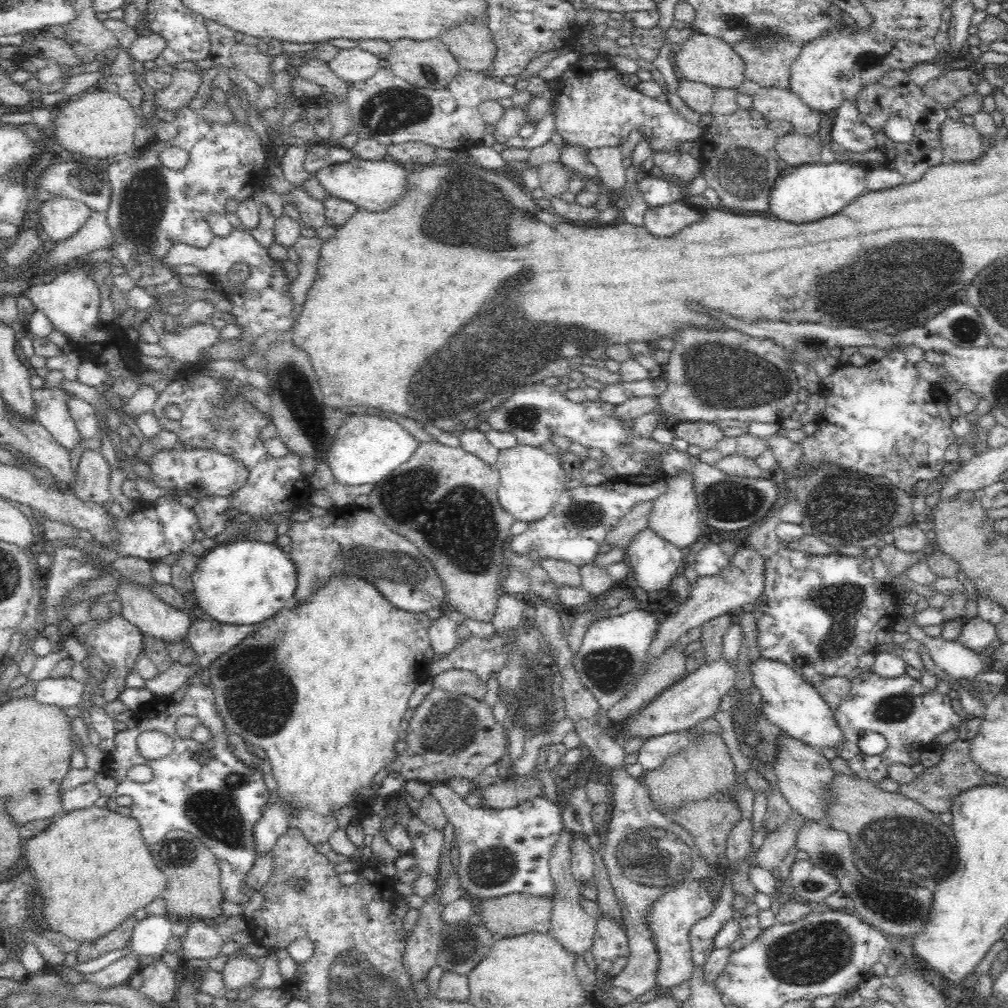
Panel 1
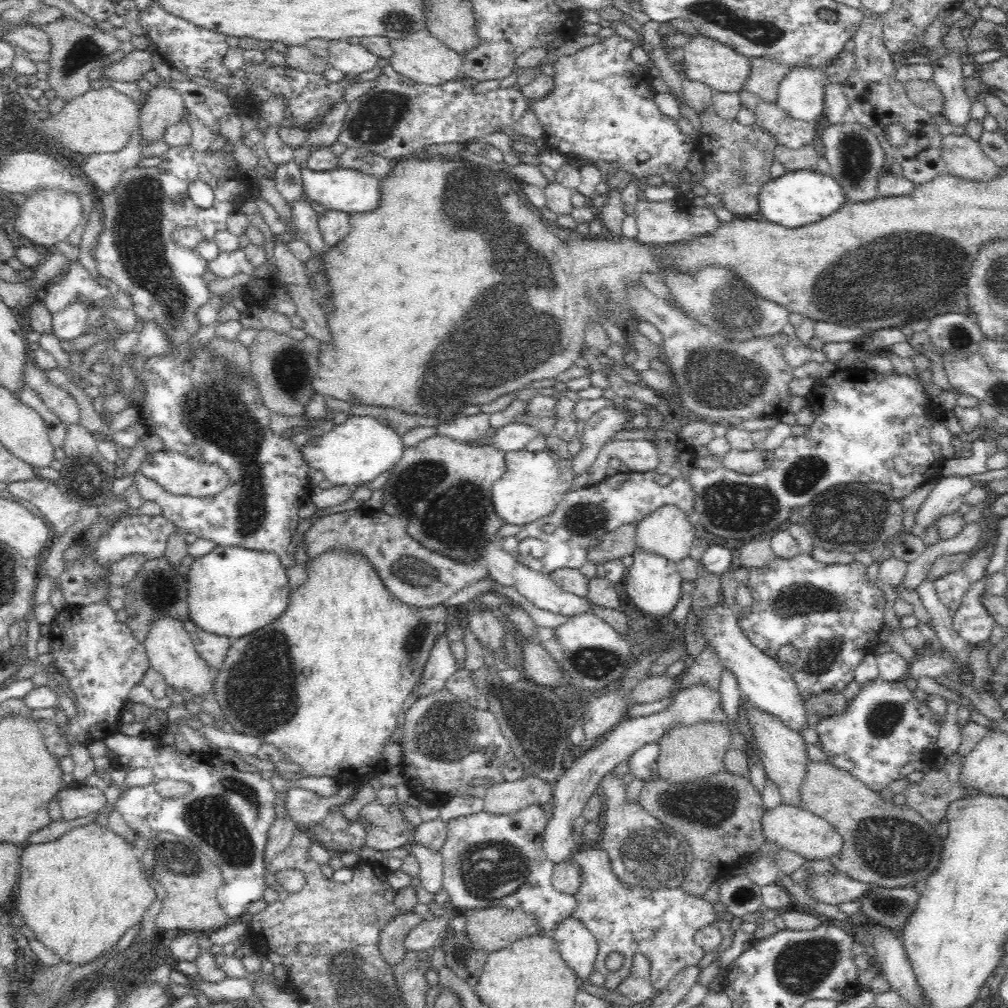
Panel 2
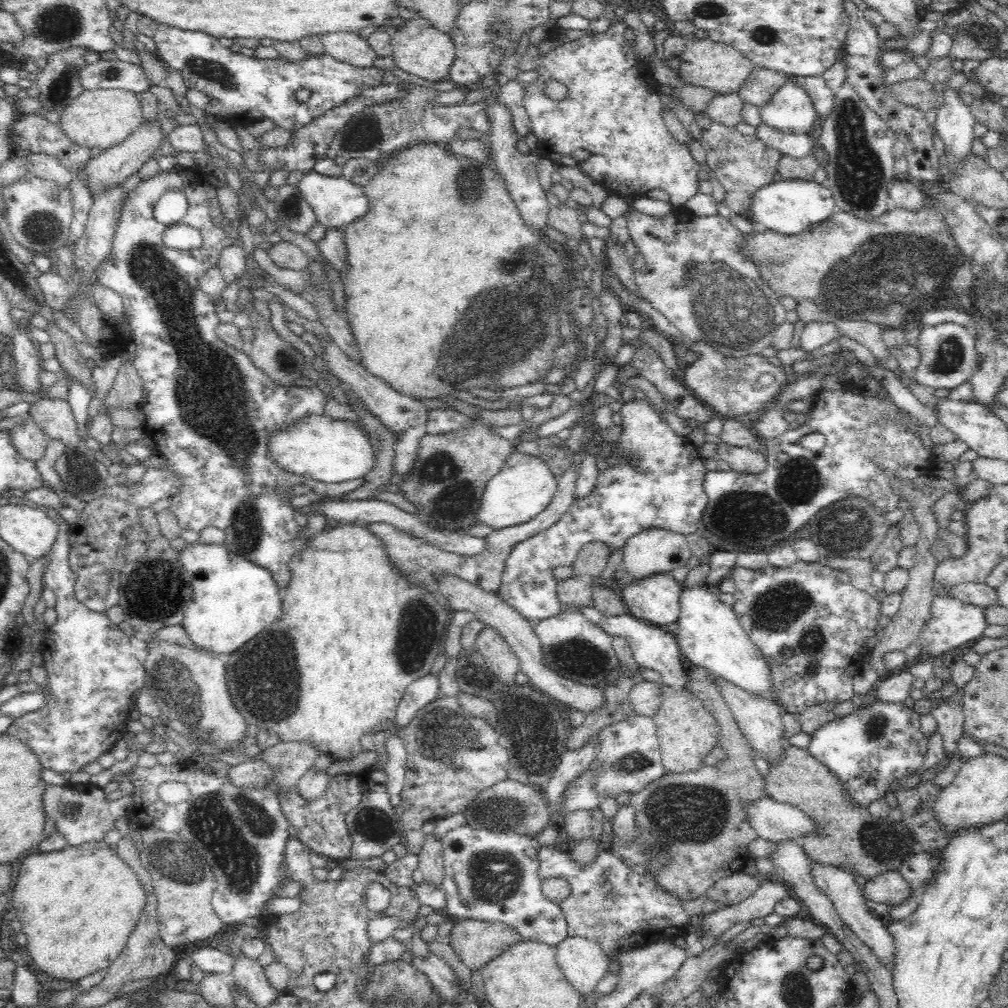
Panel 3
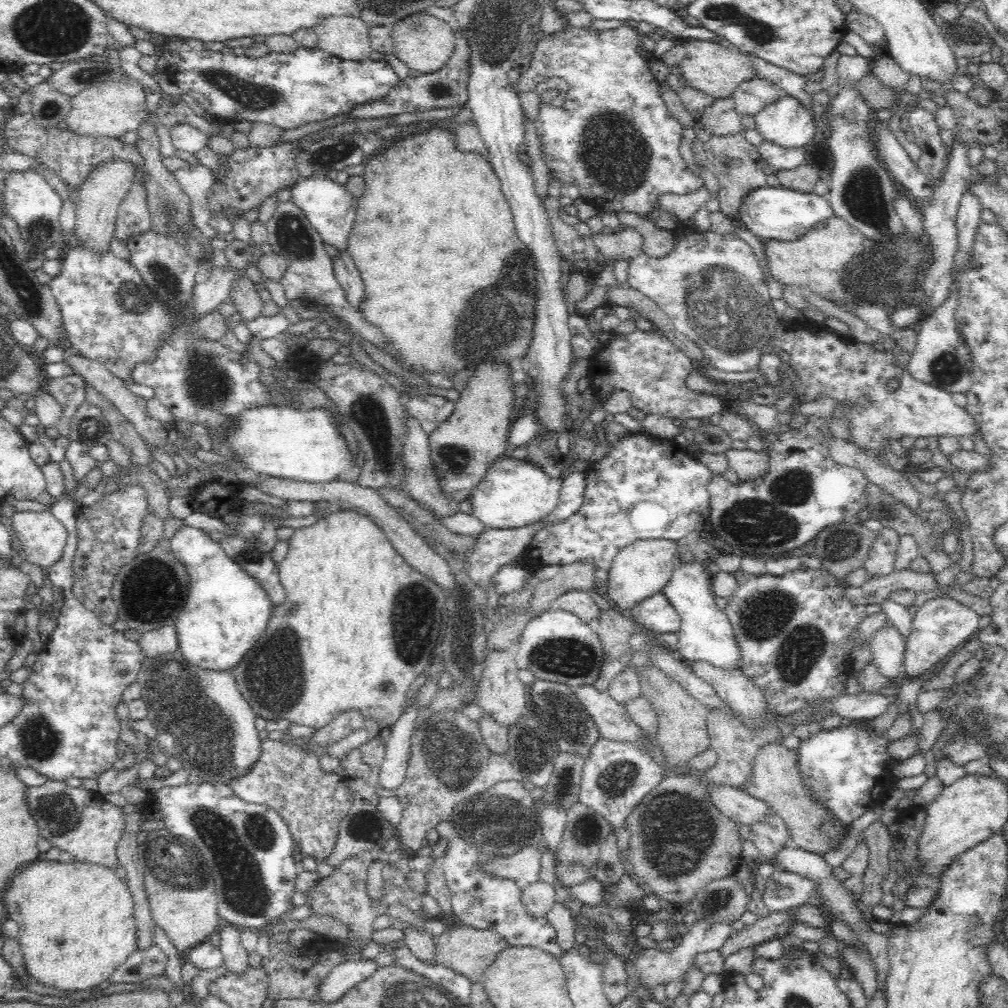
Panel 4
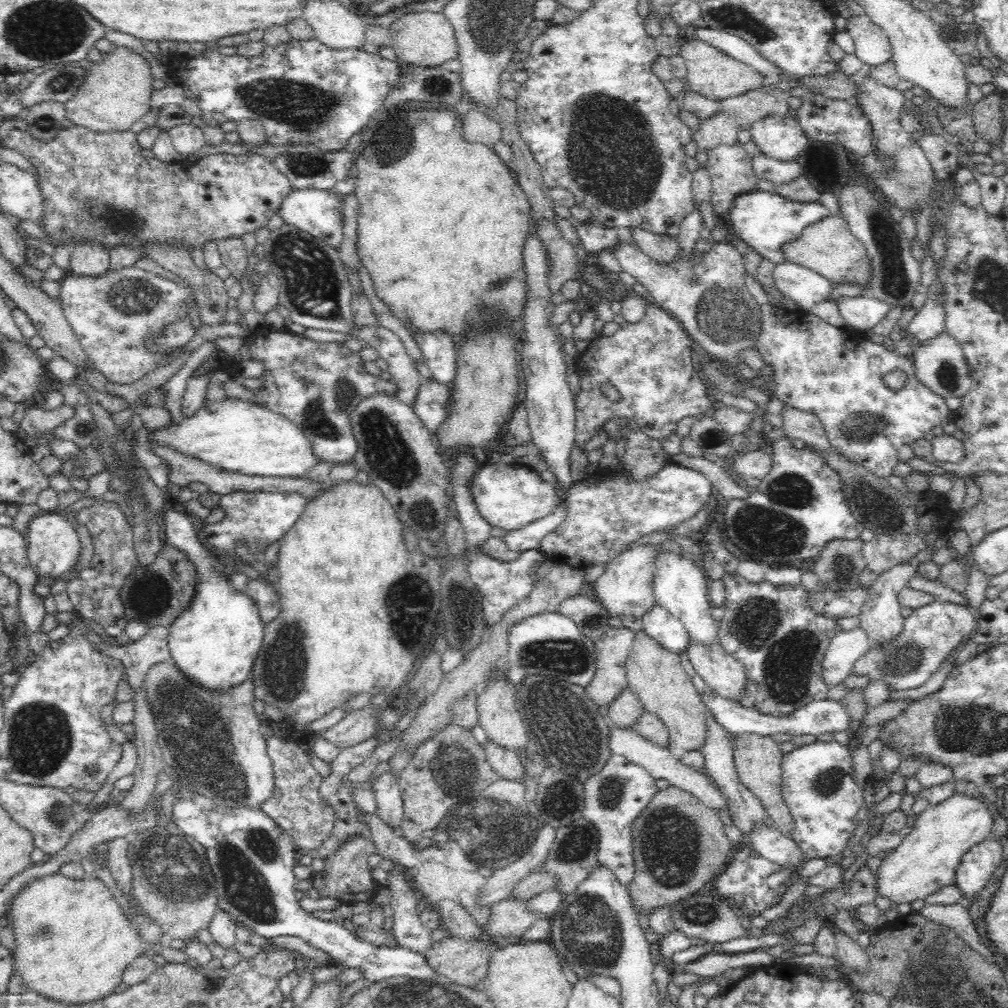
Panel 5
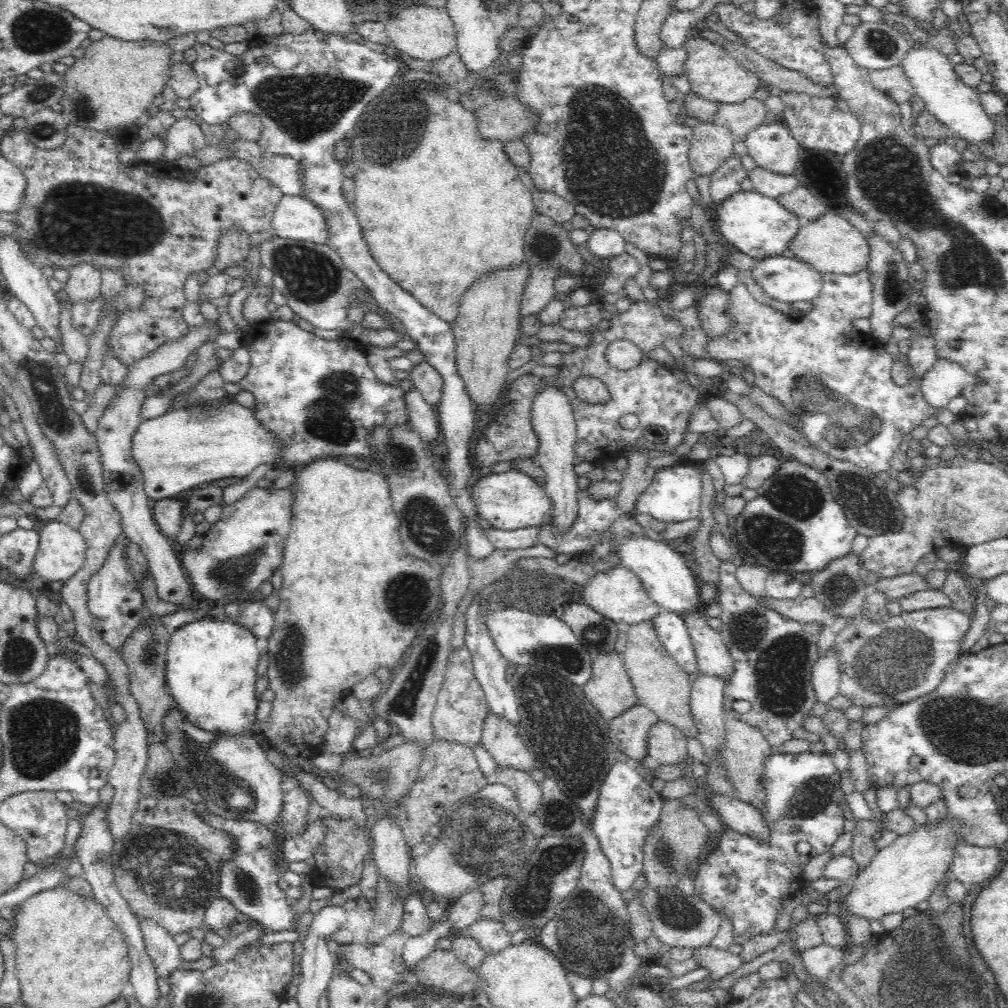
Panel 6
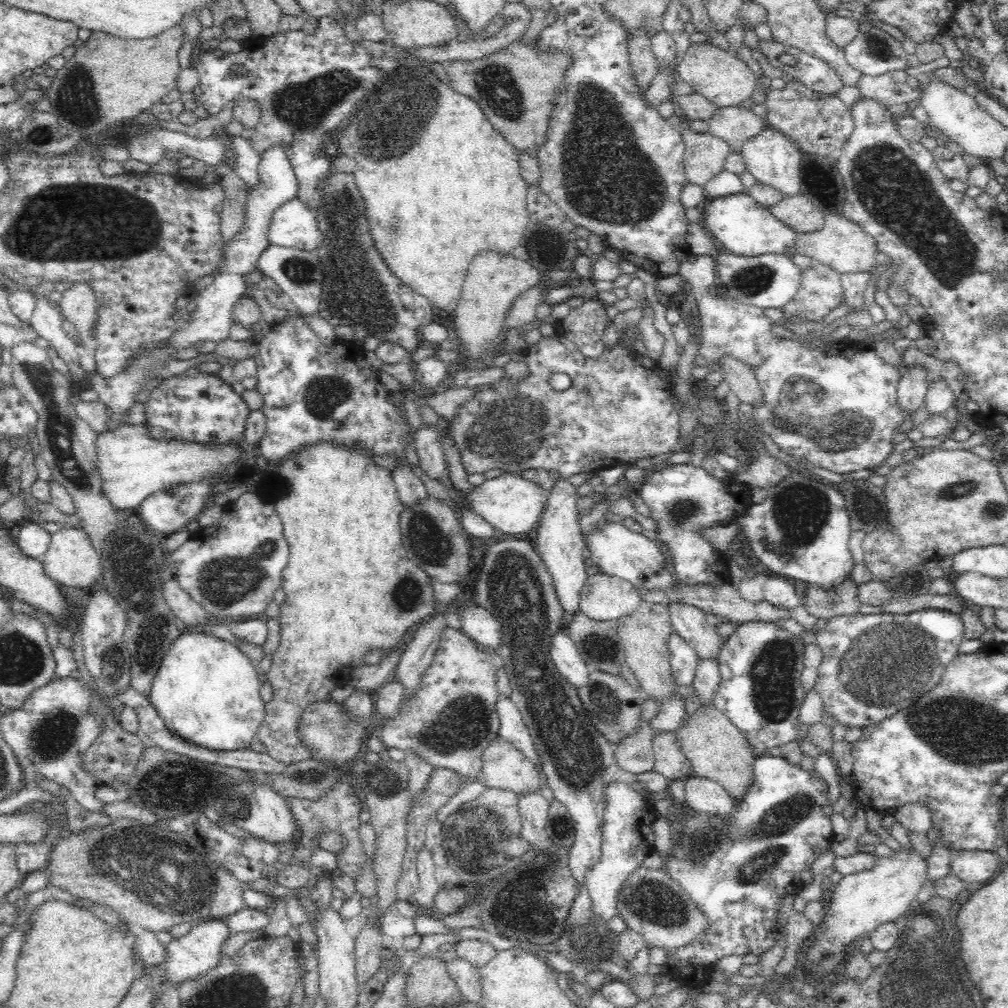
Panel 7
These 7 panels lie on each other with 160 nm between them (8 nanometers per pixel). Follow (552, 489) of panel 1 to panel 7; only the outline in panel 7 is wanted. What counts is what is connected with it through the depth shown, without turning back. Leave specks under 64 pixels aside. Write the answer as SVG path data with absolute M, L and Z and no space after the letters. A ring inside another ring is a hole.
M502 473L498 478L485 480L467 494L469 506L478 516L488 521L503 536L526 537L535 533L544 512L548 492L518 474Z

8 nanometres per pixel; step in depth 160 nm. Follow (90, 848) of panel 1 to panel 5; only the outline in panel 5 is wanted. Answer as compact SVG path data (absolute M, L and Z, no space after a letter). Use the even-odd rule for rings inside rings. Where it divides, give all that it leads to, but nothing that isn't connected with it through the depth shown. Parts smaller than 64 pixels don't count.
M59 872L54 874L46 874L46 876L36 876L34 880L30 880L26 886L22 886L16 896L12 898L9 903L8 913L6 917L10 920L10 926L15 931L15 949L11 952L12 960L14 962L14 973L24 979L29 990L33 990L46 998L51 998L56 1002L63 1002L64 1004L82 1004L82 1002L92 1002L92 1000L98 1000L108 996L110 992L115 992L114 988L116 984L122 982L122 976L124 970L128 967L128 964L140 956L140 954L150 951L149 948L152 943L146 942L140 935L139 929L136 925L127 917L126 912L119 905L118 901L110 889L104 885L104 882L100 878L95 876L85 875L82 878L68 878Z

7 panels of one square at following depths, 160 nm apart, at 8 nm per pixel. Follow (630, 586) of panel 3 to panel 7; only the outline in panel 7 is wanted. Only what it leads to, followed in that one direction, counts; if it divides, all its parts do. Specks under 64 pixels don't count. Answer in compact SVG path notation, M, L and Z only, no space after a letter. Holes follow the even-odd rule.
M675 630L668 636L667 647L674 681L680 684L680 688L691 687L700 660L697 652Z

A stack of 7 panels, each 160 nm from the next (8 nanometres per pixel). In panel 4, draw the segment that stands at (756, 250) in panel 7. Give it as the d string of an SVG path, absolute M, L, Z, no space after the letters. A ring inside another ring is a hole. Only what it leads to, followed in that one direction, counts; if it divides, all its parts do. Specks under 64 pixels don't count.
M780 186L756 188L744 198L739 213L735 219L744 228L756 235L761 242L770 240L794 241L801 238L820 222L834 215L827 196L813 192L802 192Z

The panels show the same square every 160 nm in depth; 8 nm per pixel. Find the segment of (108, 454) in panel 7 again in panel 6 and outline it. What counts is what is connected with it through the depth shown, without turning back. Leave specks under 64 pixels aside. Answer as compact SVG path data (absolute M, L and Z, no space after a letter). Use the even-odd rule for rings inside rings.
M229 397L221 400L208 401L204 403L204 406L189 406L179 409L172 409L166 411L163 415L160 415L152 419L144 419L136 428L135 433L132 437L132 456L137 462L139 468L141 468L141 473L144 474L144 490L153 502L158 499L170 498L170 496L176 496L180 494L182 490L196 489L200 486L205 486L208 483L212 483L216 480L221 480L224 478L245 478L250 475L251 472L261 464L269 464L271 468L289 468L288 464L283 462L283 442L279 439L279 436L272 434L256 417L254 414L254 409L248 408L244 403L238 401L237 398Z

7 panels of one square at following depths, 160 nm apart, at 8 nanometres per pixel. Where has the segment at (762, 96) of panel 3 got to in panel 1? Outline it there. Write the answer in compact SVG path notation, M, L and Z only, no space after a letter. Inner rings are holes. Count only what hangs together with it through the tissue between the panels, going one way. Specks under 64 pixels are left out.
M760 30L755 38L745 38L738 42L732 42L730 46L736 54L742 57L745 68L745 78L752 82L757 82L760 86L777 86L778 88L789 88L790 86L790 69L796 57L800 54L804 44L794 42L785 34L777 34L773 30Z

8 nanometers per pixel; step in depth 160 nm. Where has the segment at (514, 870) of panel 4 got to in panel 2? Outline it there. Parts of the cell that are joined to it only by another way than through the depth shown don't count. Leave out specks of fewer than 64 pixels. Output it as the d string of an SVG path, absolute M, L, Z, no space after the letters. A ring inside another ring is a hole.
M598 845L587 851L578 850L570 857L581 868L581 888L573 894L579 905L573 917L595 936L597 956L593 969L604 976L605 988L616 991L616 986L631 972L636 952L650 959L651 983L656 992L666 988L672 979L682 974L682 970L698 964L705 952L694 942L694 935L702 926L720 920L721 907L703 897L688 894L681 886L657 889L626 887L616 879L608 853ZM610 952L620 952L624 956L624 965L617 972L611 972L605 966L604 960Z

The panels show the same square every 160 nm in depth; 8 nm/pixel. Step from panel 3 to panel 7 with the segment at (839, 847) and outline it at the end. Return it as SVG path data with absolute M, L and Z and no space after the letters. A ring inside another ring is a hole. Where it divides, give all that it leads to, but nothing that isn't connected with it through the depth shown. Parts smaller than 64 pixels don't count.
M713 704L700 708L690 718L689 723L678 731L684 754L688 756L693 773L718 782L734 799L741 799L753 781L756 753L744 733Z

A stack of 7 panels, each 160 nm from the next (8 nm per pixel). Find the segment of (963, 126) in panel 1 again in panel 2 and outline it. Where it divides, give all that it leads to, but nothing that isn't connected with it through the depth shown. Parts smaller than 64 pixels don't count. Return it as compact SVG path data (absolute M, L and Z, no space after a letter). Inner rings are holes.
M966 133L943 136L941 155L945 168L954 176L990 180L998 174L998 165L984 154L979 141Z

